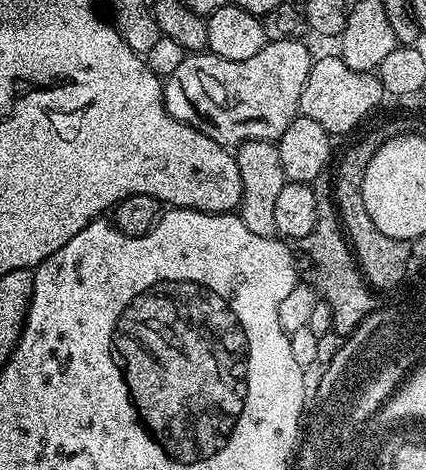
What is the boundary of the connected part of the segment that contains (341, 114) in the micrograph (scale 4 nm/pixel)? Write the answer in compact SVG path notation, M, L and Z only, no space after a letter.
M339 55L332 57L317 56L312 62L312 70L306 79L306 87L302 87L299 116L314 119L314 123L322 123L329 135L347 135L360 120L377 108L386 94L379 76L375 72L359 73L350 67Z

